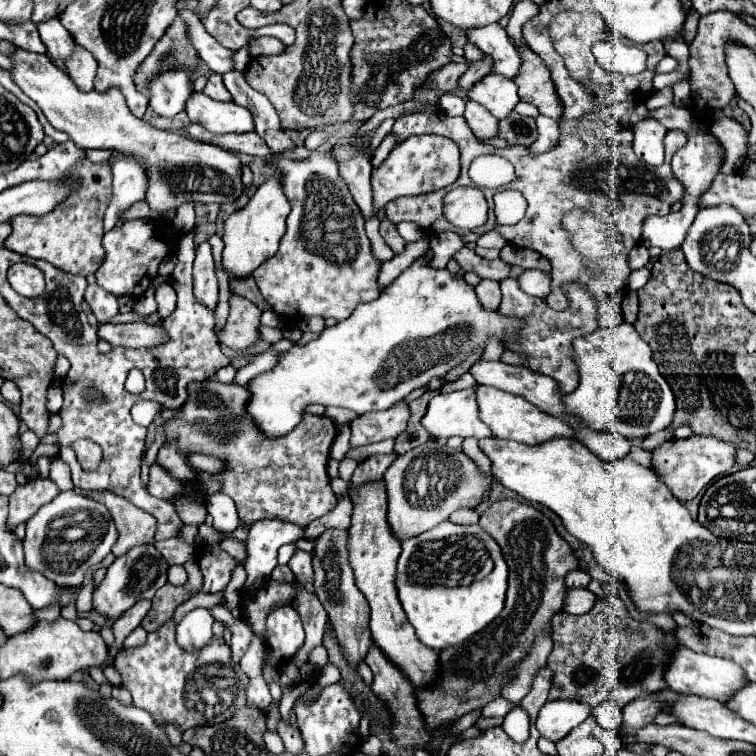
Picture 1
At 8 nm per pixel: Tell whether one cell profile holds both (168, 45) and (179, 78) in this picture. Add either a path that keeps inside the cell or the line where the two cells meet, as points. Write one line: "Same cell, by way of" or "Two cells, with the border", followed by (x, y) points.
Two cells, with the border (149, 96), (148, 83), (158, 73), (168, 70), (169, 68), (186, 68), (190, 71)

